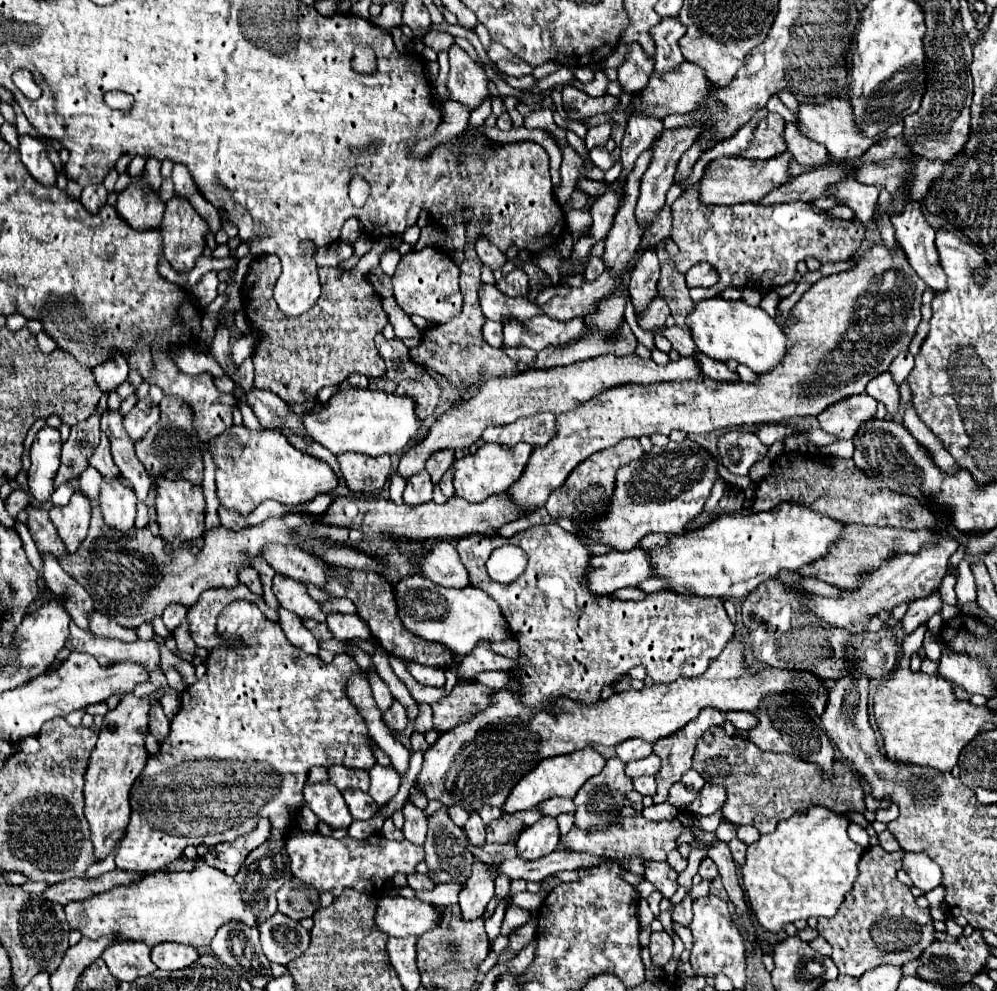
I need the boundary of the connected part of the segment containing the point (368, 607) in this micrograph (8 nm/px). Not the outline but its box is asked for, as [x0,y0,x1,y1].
[325,567,453,669]

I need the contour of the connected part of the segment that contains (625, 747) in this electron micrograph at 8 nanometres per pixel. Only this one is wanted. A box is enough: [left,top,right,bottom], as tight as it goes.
[617,741,653,763]

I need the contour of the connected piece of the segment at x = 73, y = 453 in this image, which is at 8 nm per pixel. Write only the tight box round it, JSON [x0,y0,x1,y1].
[54,413,99,489]

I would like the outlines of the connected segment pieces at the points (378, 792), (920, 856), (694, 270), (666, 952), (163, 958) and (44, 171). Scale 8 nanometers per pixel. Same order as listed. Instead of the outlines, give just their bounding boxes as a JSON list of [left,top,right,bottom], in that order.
[[369,765,401,807],[903,853,941,893],[687,263,717,287],[649,931,673,969],[151,943,199,971],[19,135,57,185]]

